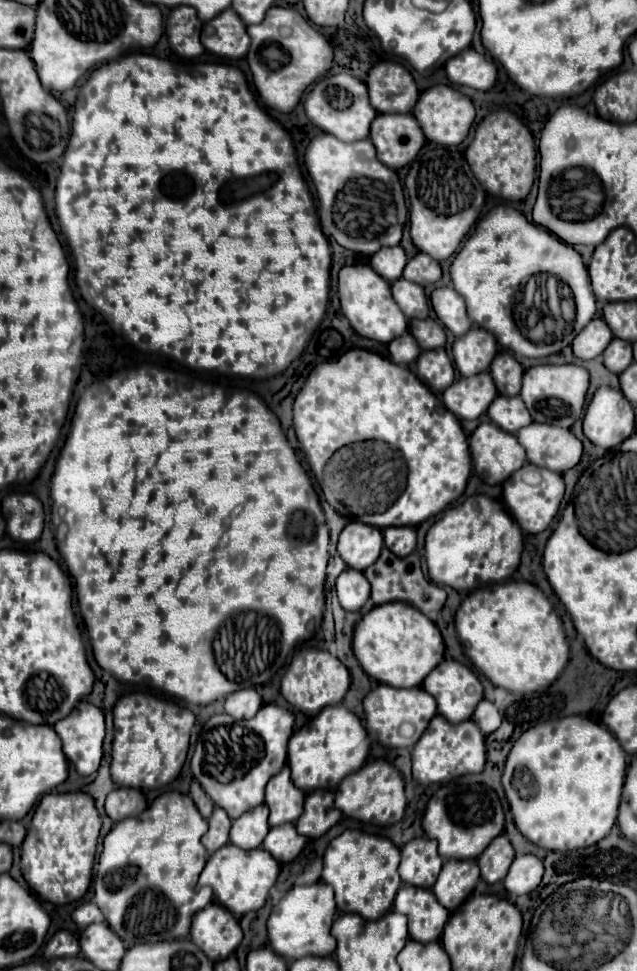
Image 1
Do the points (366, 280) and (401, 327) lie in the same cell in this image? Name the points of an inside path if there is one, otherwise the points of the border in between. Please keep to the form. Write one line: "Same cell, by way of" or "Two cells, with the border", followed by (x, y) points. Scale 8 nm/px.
Same cell, by way of (364, 291), (393, 309)

